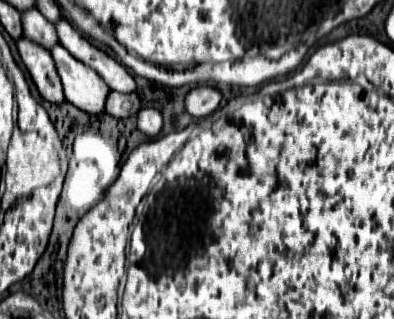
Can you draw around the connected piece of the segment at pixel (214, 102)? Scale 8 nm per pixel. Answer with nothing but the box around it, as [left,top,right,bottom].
[185,85,221,117]

